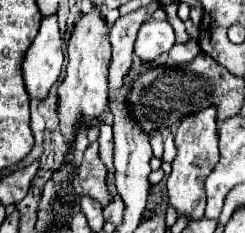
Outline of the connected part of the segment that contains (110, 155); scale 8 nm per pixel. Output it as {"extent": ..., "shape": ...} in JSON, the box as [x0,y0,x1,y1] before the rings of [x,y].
{"extent":[98,125,114,173],"shape":[[[102,125],[100,127],[100,137],[98,137],[98,143],[100,143],[100,159],[102,163],[106,165],[106,169],[112,173],[114,171],[114,141],[112,141],[112,127],[110,125]]]}

